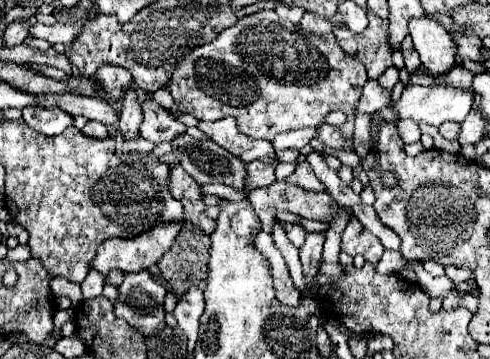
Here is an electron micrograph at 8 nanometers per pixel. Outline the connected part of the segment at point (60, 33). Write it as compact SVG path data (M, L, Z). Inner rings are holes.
M38 22L38 24L30 26L30 36L48 40L50 44L56 44L56 42L70 44L72 40L76 40L80 36L82 30L84 30L84 22L78 22L78 24L62 24L62 22L56 22L52 26L44 26L44 24Z

